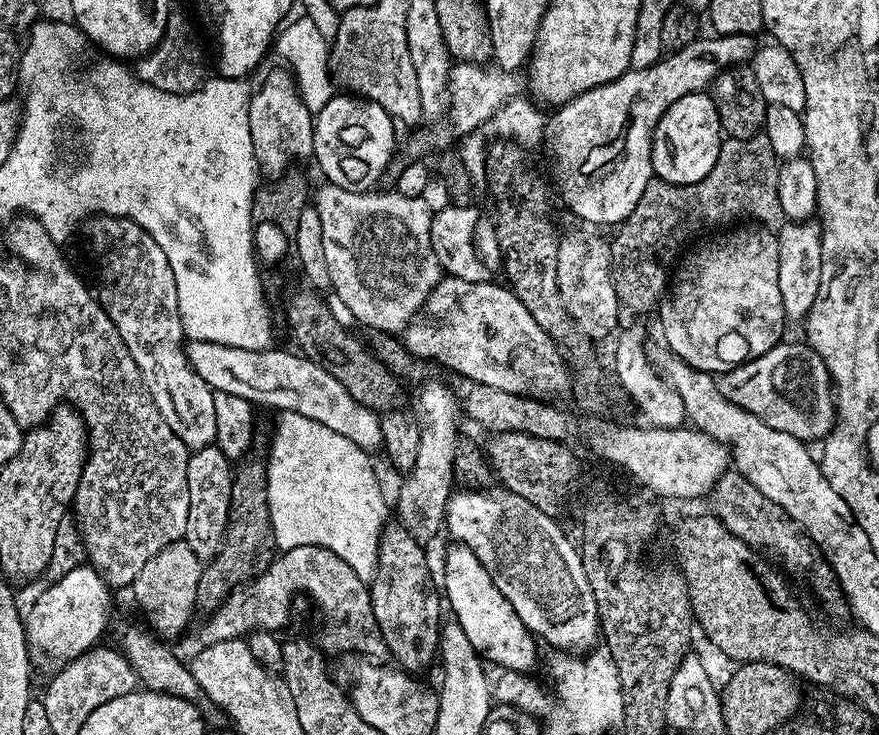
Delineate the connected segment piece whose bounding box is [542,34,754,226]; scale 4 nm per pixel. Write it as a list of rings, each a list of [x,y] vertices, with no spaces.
[[[704,34],[701,35],[699,38],[697,38],[694,42],[690,42],[690,46],[686,46],[685,49],[678,50],[676,53],[670,53],[668,55],[662,55],[659,60],[654,61],[650,66],[646,66],[645,68],[629,68],[627,72],[623,72],[621,76],[618,78],[614,78],[610,82],[606,82],[602,86],[598,86],[597,88],[591,88],[590,90],[586,90],[582,94],[578,94],[573,98],[573,100],[567,100],[565,104],[559,105],[555,109],[556,112],[553,114],[553,116],[549,115],[547,117],[546,123],[544,125],[544,143],[542,145],[542,152],[545,152],[546,155],[548,155],[548,164],[550,167],[552,167],[552,180],[551,183],[554,185],[556,183],[556,188],[558,191],[560,191],[560,196],[562,199],[564,199],[564,204],[566,207],[569,208],[570,211],[573,212],[574,215],[577,216],[580,220],[585,220],[588,224],[612,224],[611,226],[619,226],[623,224],[624,219],[627,218],[628,215],[632,213],[634,210],[634,206],[638,206],[638,198],[642,198],[642,190],[646,190],[646,186],[648,183],[653,180],[654,173],[652,170],[652,131],[656,128],[656,124],[660,119],[662,118],[662,114],[664,111],[666,111],[670,105],[672,105],[674,102],[678,102],[678,98],[682,98],[686,94],[690,94],[691,92],[703,92],[705,90],[711,89],[712,85],[716,83],[716,80],[719,78],[720,73],[722,70],[727,70],[733,66],[740,66],[743,65],[745,62],[751,61],[753,59],[753,53],[754,53],[754,45],[752,46],[752,43],[754,43],[753,37],[751,36],[743,36],[742,34],[730,34],[729,36],[718,36],[715,34]]]

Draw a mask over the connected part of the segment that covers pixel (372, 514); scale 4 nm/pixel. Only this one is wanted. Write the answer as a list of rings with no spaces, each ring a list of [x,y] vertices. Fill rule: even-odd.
[[[297,412],[279,417],[268,465],[268,509],[277,549],[316,544],[346,562],[365,582],[371,581],[378,562],[384,520],[384,492],[368,461],[369,453],[350,438],[334,434]]]

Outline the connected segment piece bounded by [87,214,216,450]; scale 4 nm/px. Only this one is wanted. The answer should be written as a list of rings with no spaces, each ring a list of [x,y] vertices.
[[[96,214],[87,224],[88,240],[92,243],[93,254],[100,259],[100,280],[104,283],[100,292],[98,291],[100,307],[114,322],[126,350],[130,350],[130,358],[134,358],[146,390],[150,398],[154,398],[154,406],[158,406],[162,418],[170,422],[170,430],[174,430],[174,434],[182,438],[188,449],[215,445],[213,391],[188,365],[188,353],[184,345],[186,337],[178,310],[178,286],[174,282],[174,270],[170,270],[170,262],[166,254],[162,254],[162,246],[158,246],[158,242],[154,242],[154,238],[150,238],[150,234],[142,230],[142,226],[138,226],[132,220],[125,220],[123,216]]]

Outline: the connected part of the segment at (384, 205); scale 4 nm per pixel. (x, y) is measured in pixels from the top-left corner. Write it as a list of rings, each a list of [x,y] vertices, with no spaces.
[[[325,187],[324,197],[318,203],[320,221],[322,222],[322,244],[326,250],[326,270],[328,271],[328,282],[331,291],[336,291],[336,296],[348,307],[348,312],[360,324],[365,324],[368,328],[377,328],[380,334],[400,334],[409,323],[421,315],[422,309],[428,300],[428,296],[434,290],[442,277],[442,269],[438,258],[434,254],[432,245],[432,217],[433,209],[428,209],[427,199],[406,198],[403,194],[395,190],[380,192],[381,190],[369,190],[366,192],[351,192],[345,188]]]

